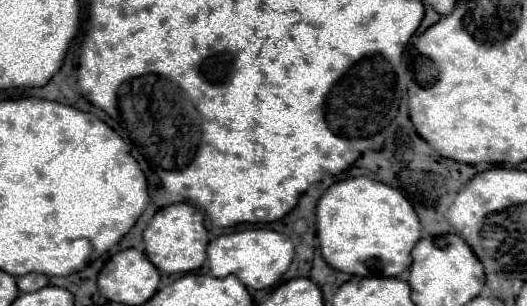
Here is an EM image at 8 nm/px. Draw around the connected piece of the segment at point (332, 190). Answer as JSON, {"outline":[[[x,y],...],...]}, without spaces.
{"outline":[[[364,176],[336,182],[322,194],[316,226],[328,264],[360,276],[398,276],[410,266],[410,250],[420,238],[420,220],[410,202],[390,186]]]}

